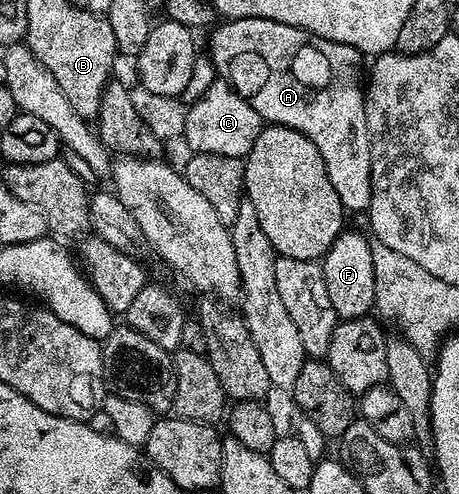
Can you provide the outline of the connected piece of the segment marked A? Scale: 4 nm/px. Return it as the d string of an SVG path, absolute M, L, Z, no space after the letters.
M266 18L225 19L211 29L207 55L211 57L219 79L224 80L254 110L258 110L261 121L281 124L290 130L298 130L318 146L322 162L326 162L326 174L338 193L345 213L367 213L372 189L372 163L370 162L370 134L366 130L366 106L362 76L360 80L360 60L362 53L357 48L347 49L348 68L336 68L340 56L338 46L326 38L318 38L301 28L286 26Z

